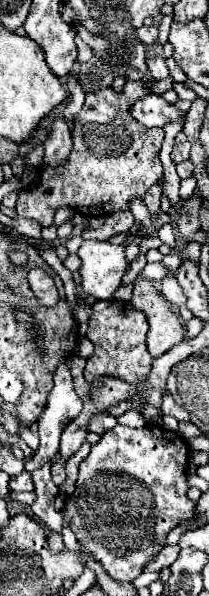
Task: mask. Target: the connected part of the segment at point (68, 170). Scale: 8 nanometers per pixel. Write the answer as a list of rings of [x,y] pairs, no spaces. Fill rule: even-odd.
[[[140,81],[132,82],[127,93],[104,87],[90,91],[82,111],[72,121],[72,151],[70,157],[56,167],[42,165],[40,179],[18,193],[16,211],[18,217],[36,219],[42,227],[52,225],[58,207],[74,207],[78,213],[110,215],[120,209],[128,209],[128,203],[136,195],[144,195],[148,187],[158,182],[163,173],[159,153],[164,139],[162,129],[146,129],[134,121],[130,107],[149,93]]]

